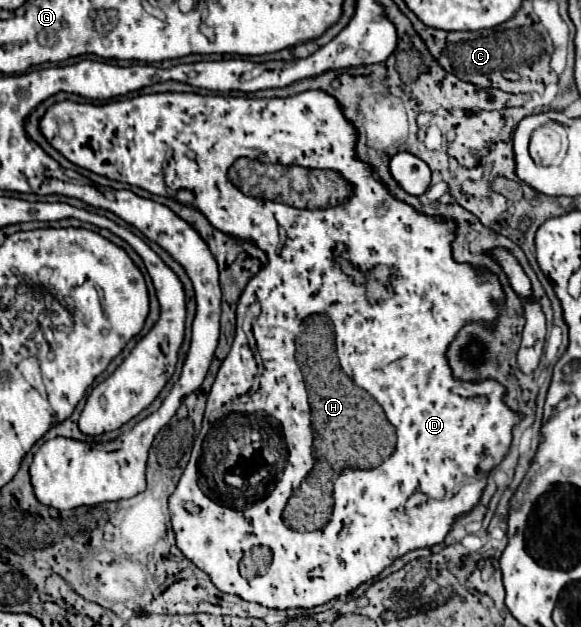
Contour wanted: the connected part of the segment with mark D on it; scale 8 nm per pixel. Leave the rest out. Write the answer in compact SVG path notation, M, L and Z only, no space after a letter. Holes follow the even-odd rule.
M316 89L286 99L154 93L104 105L62 101L46 111L40 121L40 129L52 147L56 147L68 161L98 175L174 199L178 199L176 195L180 191L192 191L194 199L184 201L186 205L200 209L206 219L222 233L244 241L254 241L268 255L268 265L250 279L250 285L244 287L238 299L236 337L228 357L220 365L206 403L204 417L208 419L208 427L202 427L192 459L184 469L176 491L170 495L176 545L186 559L208 573L216 589L272 609L324 605L378 577L388 565L394 563L394 559L402 557L404 553L442 543L452 529L452 523L478 505L486 487L486 477L510 451L512 429L518 425L518 421L522 421L522 415L514 413L502 401L506 389L502 389L498 381L480 381L478 385L454 381L450 365L446 365L446 345L450 345L454 333L458 333L458 329L468 322L485 321L489 325L493 324L498 317L497 306L506 297L504 289L492 271L484 269L482 273L476 273L470 263L454 261L452 241L456 239L456 221L442 215L424 215L412 205L394 199L388 187L376 179L372 165L356 157L358 133L344 117L342 105L338 105L332 95ZM62 123L70 123L74 127L74 137L70 141L64 141L58 133ZM190 151L196 151L196 161L186 157ZM238 157L258 157L260 161L302 165L310 169L334 169L354 185L354 195L338 207L320 211L296 209L284 203L256 199L244 195L228 177L228 169L238 161ZM338 243L345 244L343 258L351 260L359 271L367 272L374 265L396 267L396 277L392 279L394 297L370 303L364 289L367 285L352 283L352 279L346 277L340 263L334 259L332 251ZM312 313L324 313L332 319L336 327L336 351L344 373L382 405L388 421L396 427L398 443L396 453L376 469L344 469L340 475L336 475L334 511L332 505L318 507L318 503L312 503L312 499L304 497L304 521L288 521L286 527L282 521L284 505L316 463L312 457L308 392L303 374L294 359L300 325ZM234 453L272 453L272 457L268 455L262 461L260 473L264 481L254 485L256 491L244 493L244 485L238 485L236 489L224 489L228 483L226 477L220 475L220 469L230 471L228 459Z

